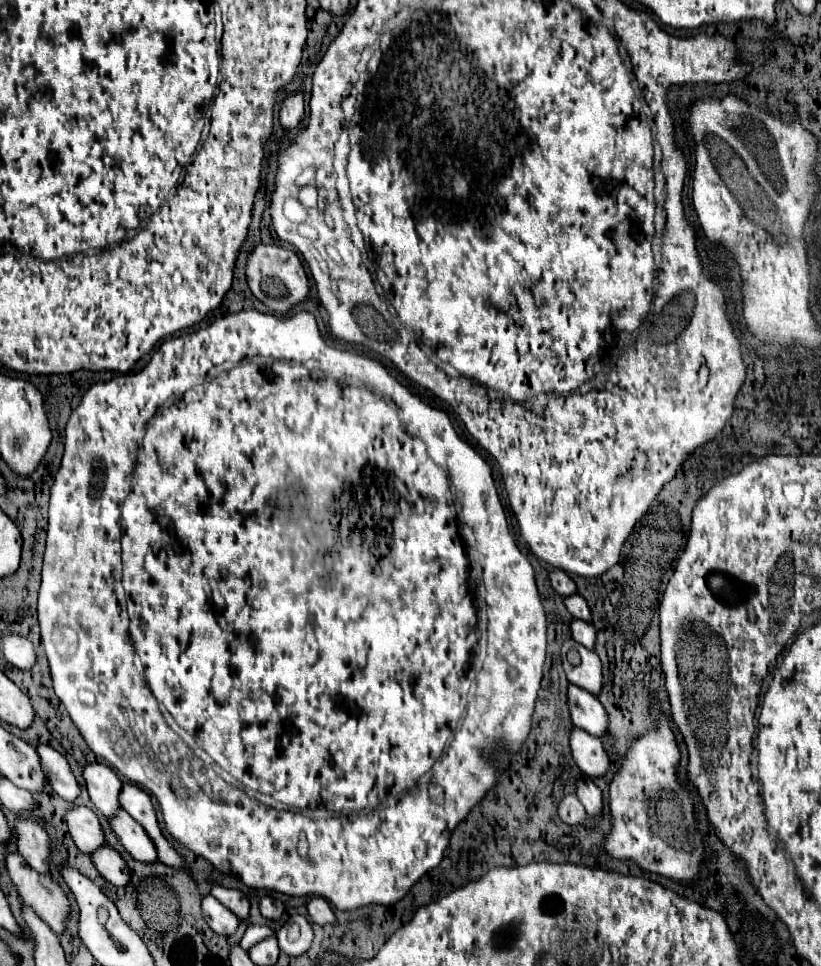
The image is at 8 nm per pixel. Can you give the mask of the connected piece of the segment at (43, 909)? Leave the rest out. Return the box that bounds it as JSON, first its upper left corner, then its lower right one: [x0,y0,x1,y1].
[4,853,72,935]

